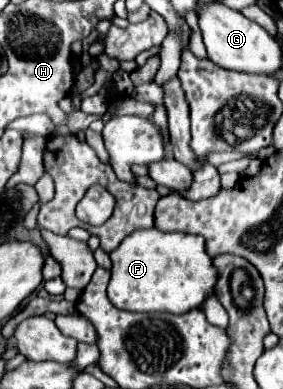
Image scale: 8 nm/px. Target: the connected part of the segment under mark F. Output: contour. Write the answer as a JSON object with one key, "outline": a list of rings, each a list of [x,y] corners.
{"outline":[[[153,227],[151,231],[133,231],[123,243],[111,251],[111,281],[107,287],[109,301],[117,309],[125,311],[135,311],[135,313],[173,313],[173,315],[183,315],[191,309],[201,309],[205,299],[215,293],[215,285],[219,279],[219,271],[213,265],[213,259],[205,251],[205,239],[199,235],[189,235],[189,233],[171,233],[171,231],[161,231]]]}

